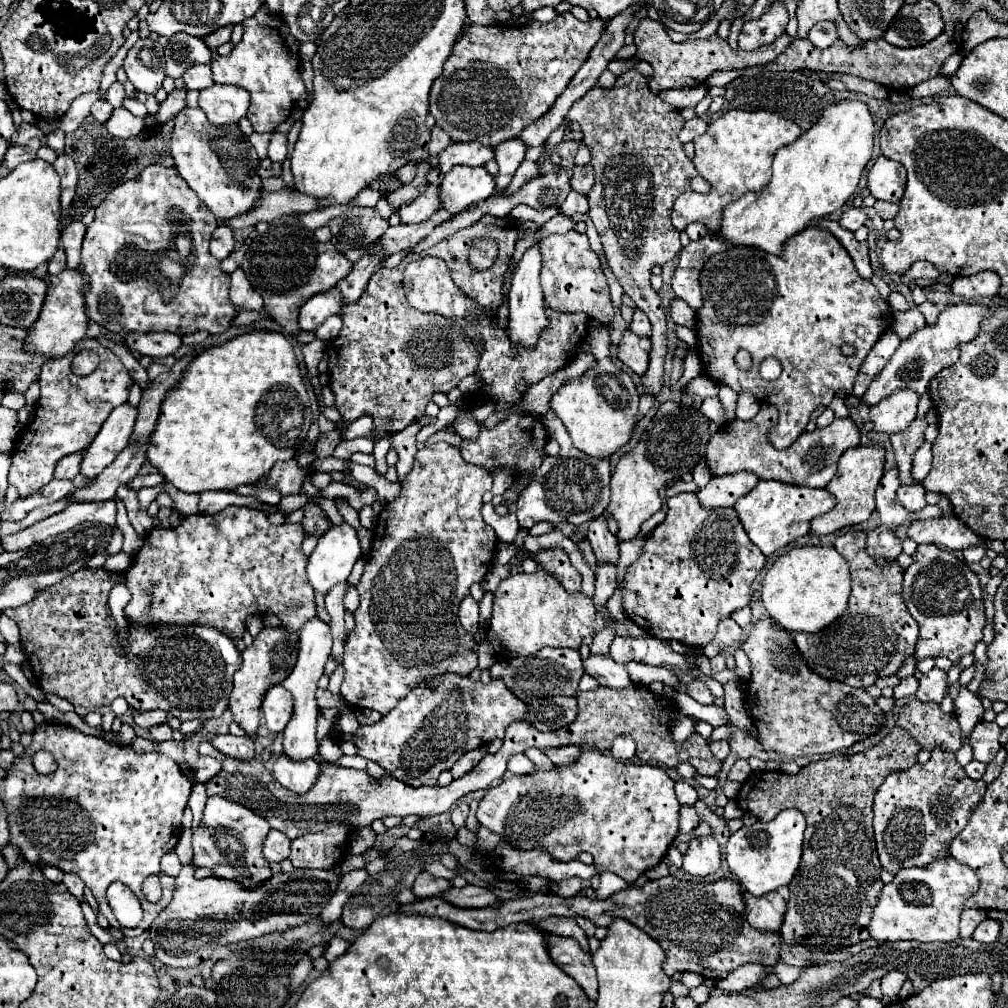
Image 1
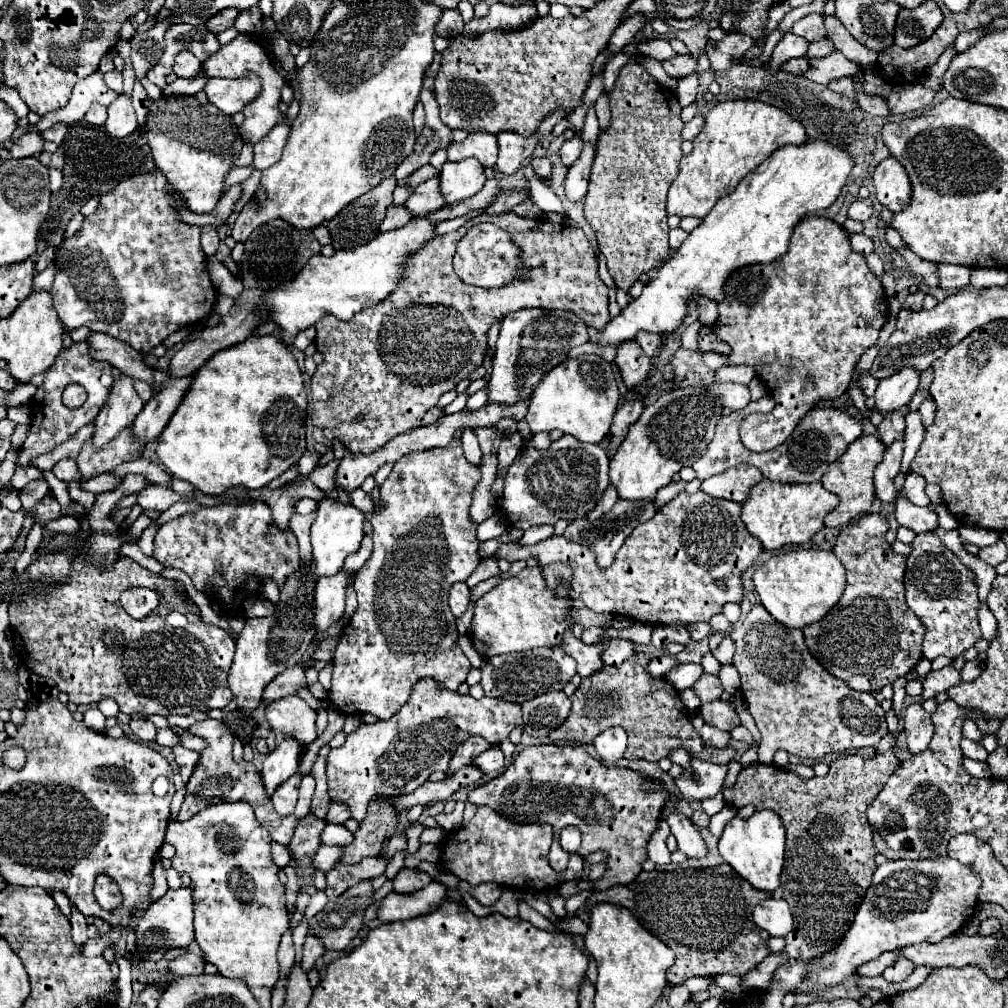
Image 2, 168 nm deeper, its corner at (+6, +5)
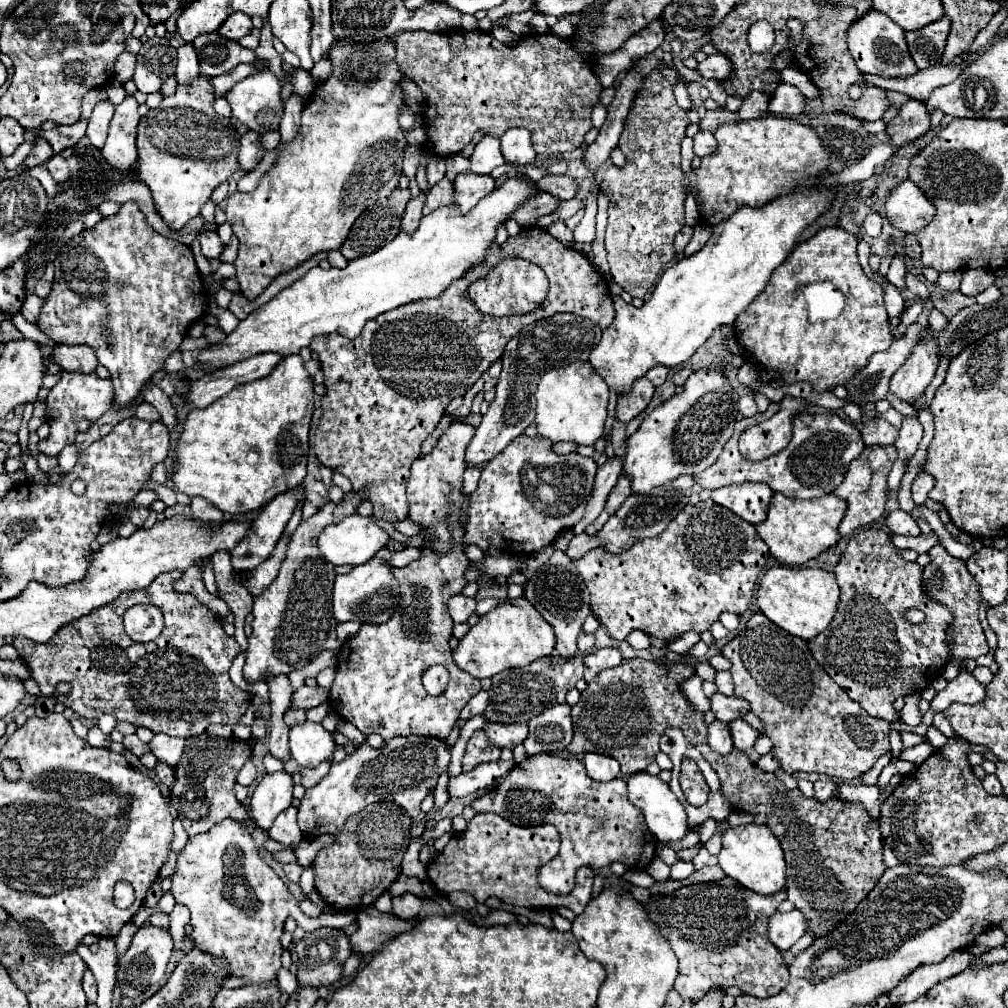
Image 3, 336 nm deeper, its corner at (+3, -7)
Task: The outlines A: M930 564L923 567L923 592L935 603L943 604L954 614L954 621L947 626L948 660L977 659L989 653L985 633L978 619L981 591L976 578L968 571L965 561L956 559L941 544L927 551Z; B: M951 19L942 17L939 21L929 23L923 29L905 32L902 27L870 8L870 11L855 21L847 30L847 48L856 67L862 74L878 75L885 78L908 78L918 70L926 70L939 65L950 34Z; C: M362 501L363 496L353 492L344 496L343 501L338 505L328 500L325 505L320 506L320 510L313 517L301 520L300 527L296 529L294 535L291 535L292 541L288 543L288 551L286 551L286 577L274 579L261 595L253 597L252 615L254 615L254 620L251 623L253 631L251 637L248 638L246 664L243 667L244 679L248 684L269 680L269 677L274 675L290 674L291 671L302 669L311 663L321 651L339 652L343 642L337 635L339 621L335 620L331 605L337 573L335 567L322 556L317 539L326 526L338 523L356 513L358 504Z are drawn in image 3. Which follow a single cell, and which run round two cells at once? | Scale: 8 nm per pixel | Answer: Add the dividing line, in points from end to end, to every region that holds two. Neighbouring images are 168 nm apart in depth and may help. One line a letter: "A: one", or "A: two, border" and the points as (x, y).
A: one
B: two, border (905, 32), (904, 37), (909, 55), (919, 69)
C: one

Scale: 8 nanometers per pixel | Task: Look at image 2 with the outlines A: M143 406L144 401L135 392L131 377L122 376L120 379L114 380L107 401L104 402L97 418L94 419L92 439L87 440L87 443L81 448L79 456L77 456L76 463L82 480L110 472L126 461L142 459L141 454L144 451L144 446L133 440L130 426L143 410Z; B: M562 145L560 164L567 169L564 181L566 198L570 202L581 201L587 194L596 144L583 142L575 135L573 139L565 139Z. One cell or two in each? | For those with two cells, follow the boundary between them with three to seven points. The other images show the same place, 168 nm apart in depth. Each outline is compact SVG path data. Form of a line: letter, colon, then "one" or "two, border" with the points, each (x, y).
A: two, border (129, 426), (125, 427), (112, 440), (99, 449), (91, 443), (91, 440)
B: two, border (583, 142), (578, 159), (566, 168)

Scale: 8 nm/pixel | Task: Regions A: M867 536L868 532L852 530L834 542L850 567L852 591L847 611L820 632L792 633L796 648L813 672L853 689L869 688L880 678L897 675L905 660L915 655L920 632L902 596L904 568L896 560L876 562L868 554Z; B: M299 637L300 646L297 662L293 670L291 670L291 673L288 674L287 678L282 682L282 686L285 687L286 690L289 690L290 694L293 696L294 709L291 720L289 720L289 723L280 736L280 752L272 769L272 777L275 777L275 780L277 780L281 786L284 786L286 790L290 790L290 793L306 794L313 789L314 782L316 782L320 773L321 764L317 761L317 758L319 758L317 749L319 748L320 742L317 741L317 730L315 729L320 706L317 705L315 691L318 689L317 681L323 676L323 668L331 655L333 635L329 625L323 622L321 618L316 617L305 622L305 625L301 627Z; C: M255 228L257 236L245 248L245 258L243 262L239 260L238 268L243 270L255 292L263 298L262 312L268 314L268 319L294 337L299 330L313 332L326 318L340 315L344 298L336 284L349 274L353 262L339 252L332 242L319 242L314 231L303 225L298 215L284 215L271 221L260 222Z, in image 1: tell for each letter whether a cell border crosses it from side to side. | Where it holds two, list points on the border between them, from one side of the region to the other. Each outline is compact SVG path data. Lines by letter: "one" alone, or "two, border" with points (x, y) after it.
A: one
B: two, border (280, 752), (295, 761), (308, 757), (316, 759)
C: two, border (335, 287), (315, 293), (300, 306), (297, 317), (300, 329)

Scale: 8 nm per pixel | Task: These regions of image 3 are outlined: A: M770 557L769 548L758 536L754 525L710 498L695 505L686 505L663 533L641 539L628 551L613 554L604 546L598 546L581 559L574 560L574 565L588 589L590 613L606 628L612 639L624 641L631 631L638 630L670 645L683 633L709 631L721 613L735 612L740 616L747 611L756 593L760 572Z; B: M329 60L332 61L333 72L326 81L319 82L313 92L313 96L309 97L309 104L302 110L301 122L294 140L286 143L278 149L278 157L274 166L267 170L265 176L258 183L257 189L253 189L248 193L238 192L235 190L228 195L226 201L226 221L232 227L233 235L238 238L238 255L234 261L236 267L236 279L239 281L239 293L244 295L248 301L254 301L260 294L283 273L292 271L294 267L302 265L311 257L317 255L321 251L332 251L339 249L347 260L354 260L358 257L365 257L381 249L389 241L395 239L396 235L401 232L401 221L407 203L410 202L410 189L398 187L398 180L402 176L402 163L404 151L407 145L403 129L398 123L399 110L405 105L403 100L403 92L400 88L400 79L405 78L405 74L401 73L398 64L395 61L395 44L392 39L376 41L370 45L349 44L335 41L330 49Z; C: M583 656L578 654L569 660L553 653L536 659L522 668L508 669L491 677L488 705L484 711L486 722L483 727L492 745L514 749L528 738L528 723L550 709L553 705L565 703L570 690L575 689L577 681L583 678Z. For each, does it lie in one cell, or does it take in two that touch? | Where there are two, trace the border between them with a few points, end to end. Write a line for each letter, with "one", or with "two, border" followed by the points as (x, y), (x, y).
A: one
B: two, border (398, 187), (388, 196), (376, 200), (353, 223), (339, 249)
C: two, border (486, 720), (505, 724), (514, 722), (526, 724)

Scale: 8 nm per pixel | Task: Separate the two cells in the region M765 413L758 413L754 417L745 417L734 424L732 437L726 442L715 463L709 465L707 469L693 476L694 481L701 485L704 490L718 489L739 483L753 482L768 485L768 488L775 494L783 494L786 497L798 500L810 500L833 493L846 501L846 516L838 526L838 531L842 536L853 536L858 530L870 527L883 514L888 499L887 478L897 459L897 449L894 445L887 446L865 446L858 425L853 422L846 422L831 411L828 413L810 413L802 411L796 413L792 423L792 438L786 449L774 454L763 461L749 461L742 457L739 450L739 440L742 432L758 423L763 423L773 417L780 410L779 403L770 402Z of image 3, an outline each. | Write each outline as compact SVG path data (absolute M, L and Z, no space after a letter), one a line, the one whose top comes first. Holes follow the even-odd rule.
M770 402L765 413L754 417L745 417L734 424L732 437L726 442L715 463L693 476L694 481L704 490L718 489L739 483L753 482L768 485L775 494L798 500L810 500L822 497L838 488L844 481L850 463L858 458L865 449L865 443L858 425L846 422L831 411L828 413L796 413L792 423L792 438L786 449L774 454L763 461L749 461L742 457L739 450L739 440L742 432L758 423L763 423L780 410L779 403Z
M894 445L865 446L862 454L850 463L844 481L838 485L834 495L846 501L846 516L838 526L842 536L853 536L858 530L870 527L883 514L888 499L887 478L897 459L897 449Z

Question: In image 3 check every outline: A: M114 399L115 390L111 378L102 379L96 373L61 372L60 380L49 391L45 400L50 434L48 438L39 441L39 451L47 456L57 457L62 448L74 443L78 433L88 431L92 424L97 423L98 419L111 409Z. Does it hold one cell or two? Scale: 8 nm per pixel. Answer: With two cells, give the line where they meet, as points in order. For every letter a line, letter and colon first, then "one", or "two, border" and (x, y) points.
A: one

